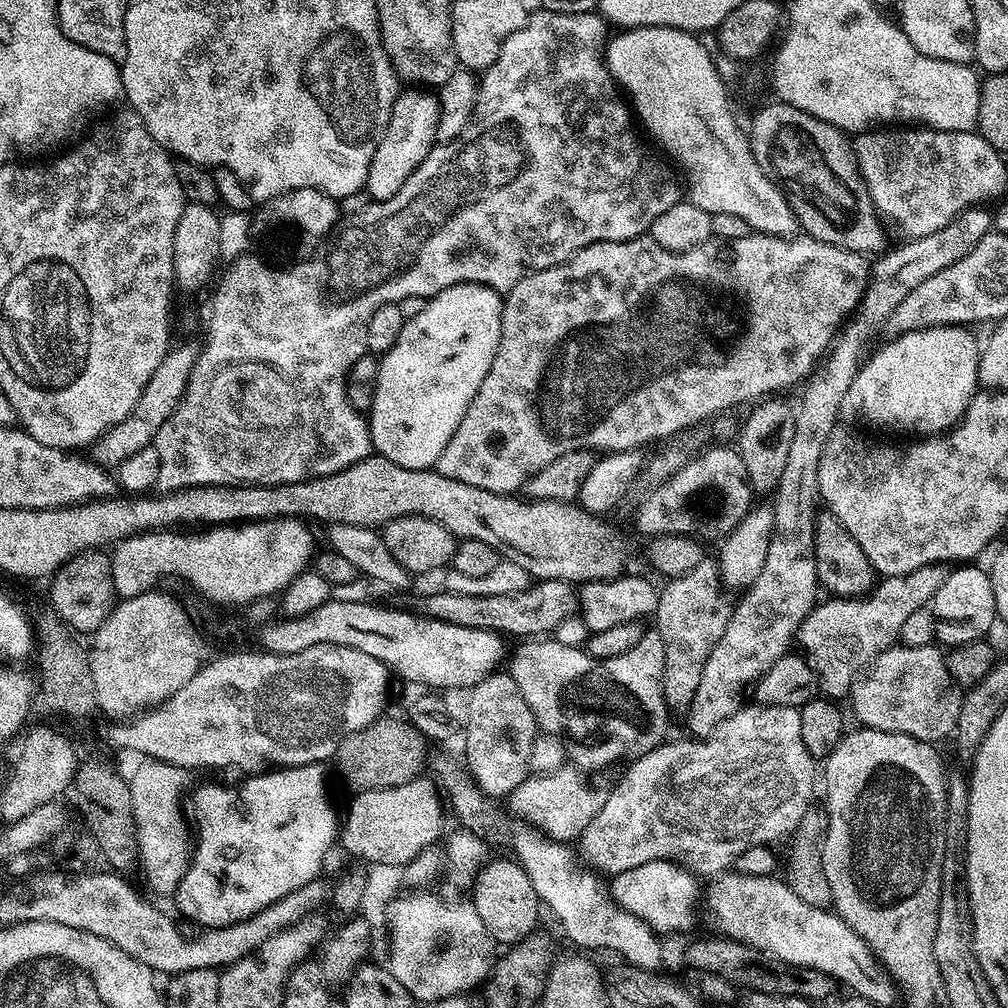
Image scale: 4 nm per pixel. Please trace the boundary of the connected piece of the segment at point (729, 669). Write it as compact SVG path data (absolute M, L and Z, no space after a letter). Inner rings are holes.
M984 206L967 208L962 214L955 216L949 224L942 226L942 230L934 230L934 234L909 239L906 242L909 244L904 244L901 248L889 247L877 259L881 260L877 264L875 261L871 265L868 289L864 292L864 299L861 300L859 308L840 330L826 359L813 371L810 379L803 385L805 388L804 393L800 396L800 405L795 405L792 413L794 438L790 438L790 450L786 453L786 467L782 469L782 478L774 489L774 495L771 497L773 500L770 501L770 507L774 514L774 526L770 536L770 546L766 550L766 562L762 562L762 574L758 574L758 578L754 578L751 586L741 595L744 597L737 602L736 609L733 612L731 609L724 625L722 638L718 638L714 650L710 650L710 658L706 658L706 666L702 666L702 678L698 682L698 690L694 690L694 702L686 717L688 728L692 731L689 733L693 737L708 736L722 722L726 722L726 718L730 718L734 713L740 711L745 703L744 691L747 688L749 691L757 680L761 680L766 674L766 670L770 670L770 666L774 666L774 662L778 662L778 658L789 655L791 648L788 647L794 644L797 639L802 622L816 607L818 581L816 579L814 534L816 533L818 515L818 509L816 509L816 504L818 508L818 493L816 491L818 462L822 458L822 446L826 446L830 434L837 431L836 418L840 412L842 414L846 394L850 390L854 378L860 373L862 363L862 355L860 356L860 354L875 330L877 332L883 327L886 318L894 310L894 306L898 306L898 302L902 302L902 298L906 298L906 294L910 294L910 290L914 290L914 286L922 286L922 282L926 282L926 278L934 278L934 274L938 274L938 270L946 270L946 266L954 266L954 262L958 262L958 258L966 258L966 254L970 254L970 250L974 250L974 246L978 246L978 242L982 242L982 238L986 238L986 234L993 231L992 212L986 209L987 207Z

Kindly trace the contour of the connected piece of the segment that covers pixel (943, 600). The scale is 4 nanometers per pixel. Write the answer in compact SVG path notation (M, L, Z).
M956 566L945 575L942 586L932 595L930 611L936 620L936 640L941 645L955 646L983 640L988 631L998 624L993 587L983 567Z

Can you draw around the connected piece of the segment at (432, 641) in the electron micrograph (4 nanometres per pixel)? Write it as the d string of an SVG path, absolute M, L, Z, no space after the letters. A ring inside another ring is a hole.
M329 599L327 603L304 617L283 619L282 624L272 622L263 629L264 645L269 652L277 656L298 654L298 650L306 650L319 644L337 644L350 646L354 650L362 650L362 654L370 654L370 658L378 658L393 673L396 672L404 680L412 684L425 684L428 690L444 690L440 688L464 688L471 690L482 678L492 675L505 663L505 637L490 629L470 629L469 626L456 626L448 622L432 620L415 611L399 612L396 608L379 608L376 604L363 604L360 600Z

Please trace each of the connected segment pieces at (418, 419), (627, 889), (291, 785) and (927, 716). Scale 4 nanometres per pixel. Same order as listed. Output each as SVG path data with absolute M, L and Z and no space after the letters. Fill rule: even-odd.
M455 284L442 290L437 296L431 297L426 310L419 312L419 315L415 315L414 318L404 321L398 342L389 352L383 353L382 359L379 361L375 392L372 395L370 415L367 417L368 426L372 430L372 447L379 455L410 470L422 470L423 468L432 468L435 465L442 450L446 450L446 442L450 442L454 430L458 430L458 422L462 422L474 394L478 394L478 386L482 386L482 378L486 378L486 374L498 354L498 342L502 338L503 310L504 302L501 293L494 291L493 288L487 288L485 284Z
M668 860L646 862L634 870L615 873L614 903L622 910L637 916L657 934L676 932L687 926L696 902L697 877L679 863Z
M323 763L280 766L250 777L237 792L232 788L208 788L197 794L200 844L198 840L188 870L174 893L174 901L186 919L204 930L237 924L321 875L320 867L332 843L338 840L338 816L336 820L324 768Z
M931 643L913 648L893 646L878 654L852 684L850 701L859 723L929 742L949 739L956 730L962 689L950 674L945 653L939 650Z

